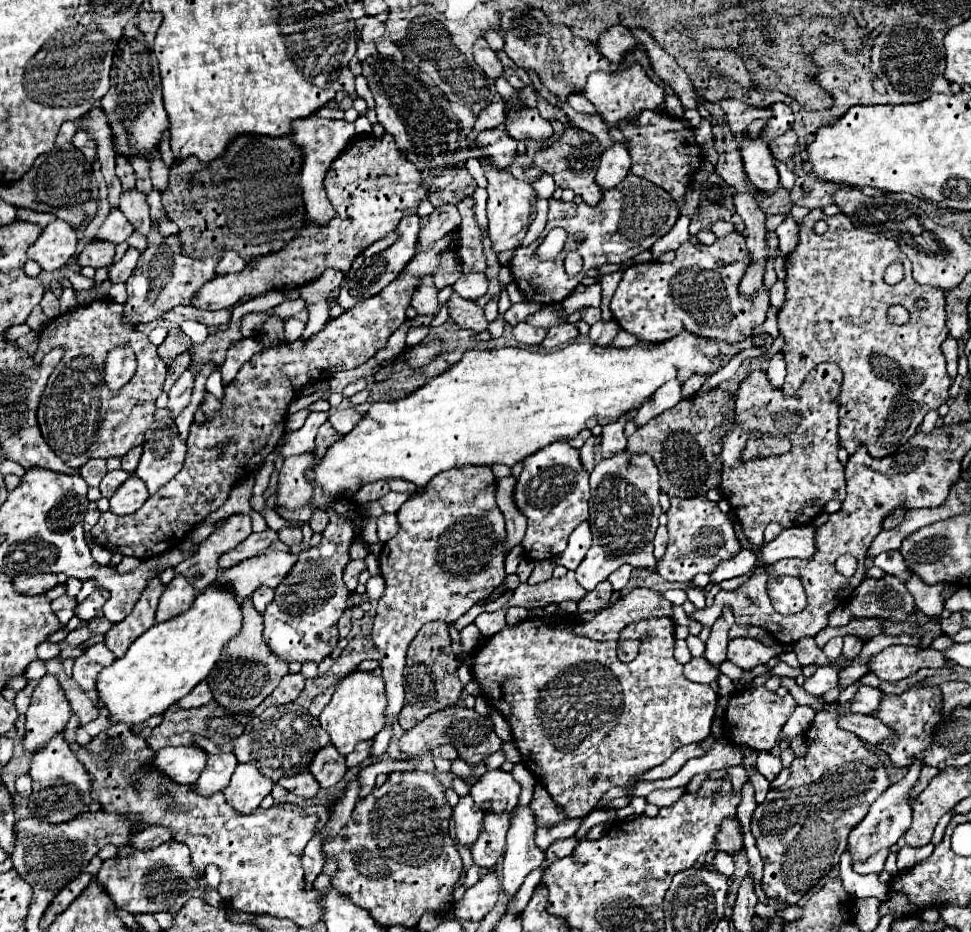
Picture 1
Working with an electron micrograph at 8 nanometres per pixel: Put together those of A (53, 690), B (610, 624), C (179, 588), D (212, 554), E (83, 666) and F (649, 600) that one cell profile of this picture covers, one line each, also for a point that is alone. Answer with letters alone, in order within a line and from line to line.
A
B F
C
D
E

